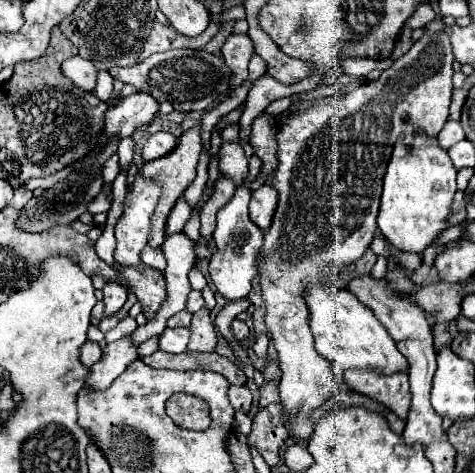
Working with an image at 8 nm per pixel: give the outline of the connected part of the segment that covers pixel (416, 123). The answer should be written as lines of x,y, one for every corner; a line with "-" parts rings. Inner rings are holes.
437,16
435,20
431,20
423,30
423,38
417,40
411,50
401,56
399,60
395,60
395,64
385,70
379,80
375,82
365,82
361,88
349,92
349,94
343,94
343,96
329,96
329,98
321,98
317,100
317,104
307,110
305,114
293,118
287,122
287,126
277,126
277,142
279,142
279,150
277,150
277,158
279,158
279,168
277,172
273,174
273,178
269,180
269,184
273,188
277,188
279,192
279,206
277,206
277,212
273,216
273,224
271,228
267,230
265,234
265,242
263,242
263,248
261,252
265,254
265,264
261,266
259,274
261,274
261,294
263,294
263,300
267,304
267,314
265,314
265,324
269,328
269,334
273,336
273,342
275,342
275,348
279,352
279,368
283,372
281,376
281,384
279,384
279,392
281,392
281,404
283,404
283,424
285,428
289,430
289,438
295,442
295,444
307,444
311,440
311,434
313,434
313,428
315,424
311,422
311,416
313,416
313,410
319,408
325,400
329,400
331,396
335,396
339,390
337,390
337,384
335,384
335,378
333,378
333,372
331,372
331,364
315,350
313,346
313,336
311,336
311,330
307,326
307,308
303,304
303,292
313,286
313,284
319,284
319,282
329,282
333,284
337,280
337,272
339,268
345,268
347,264
351,264
353,260
361,258
365,248
369,246
369,242
373,240
375,232
377,232
377,212
379,212
379,196
381,196
381,180
385,176
385,168
387,168
387,162
391,158
391,150
393,150
393,144
397,142
397,138
401,134
405,134
405,142
413,142
413,132
415,130
425,130
429,136
437,136
443,128
443,124
447,122
449,118
449,104
451,104
451,94
453,94
453,62
455,62
455,56
453,56
453,50
451,50
451,40
447,38
447,30
445,30
445,22
441,16

